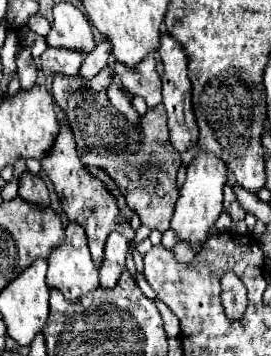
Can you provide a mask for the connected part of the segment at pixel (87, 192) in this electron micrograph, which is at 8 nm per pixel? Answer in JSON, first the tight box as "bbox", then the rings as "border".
{"bbox":[41,124,135,266],"border":[[[61,124],[59,134],[57,134],[51,150],[41,160],[41,168],[47,172],[49,180],[53,182],[55,192],[57,192],[57,196],[61,200],[61,206],[63,206],[63,212],[67,214],[67,218],[79,222],[85,228],[91,258],[93,258],[95,266],[99,266],[99,262],[103,260],[103,246],[105,246],[105,240],[107,240],[109,232],[117,230],[121,234],[135,234],[131,224],[123,218],[123,214],[121,214],[121,210],[117,206],[117,200],[107,190],[105,182],[99,180],[97,176],[91,176],[85,170],[85,166],[83,166],[83,162],[79,158],[75,138],[73,138],[73,132],[71,132],[69,124]]]}

